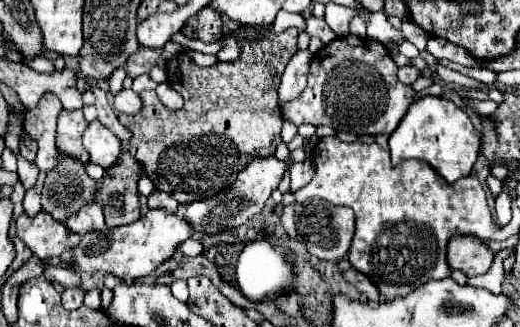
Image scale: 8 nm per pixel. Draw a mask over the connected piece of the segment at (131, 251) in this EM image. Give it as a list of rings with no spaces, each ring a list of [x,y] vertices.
[[[155,208],[135,220],[135,224],[127,224],[123,228],[107,232],[89,232],[87,236],[81,236],[79,246],[73,250],[73,264],[87,274],[103,270],[107,274],[119,276],[125,282],[133,282],[151,274],[159,264],[173,258],[177,248],[187,238],[191,238],[191,224],[187,224],[183,216],[171,214],[163,208]]]

